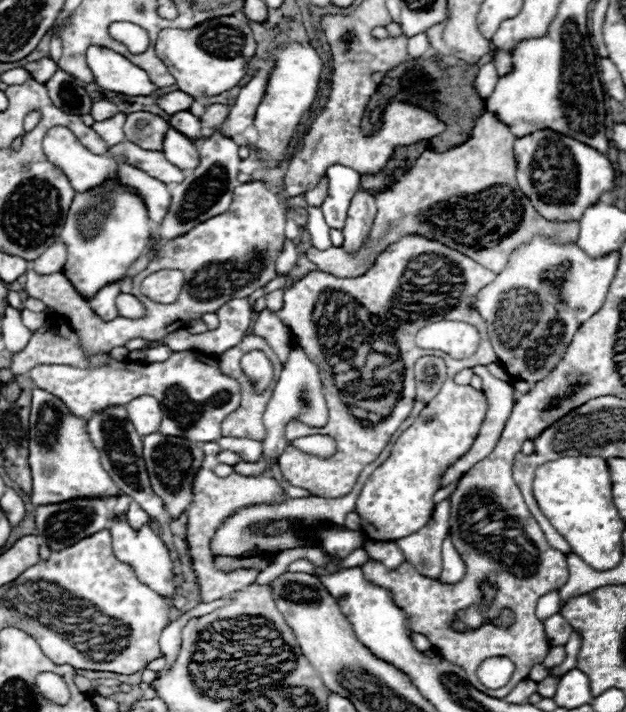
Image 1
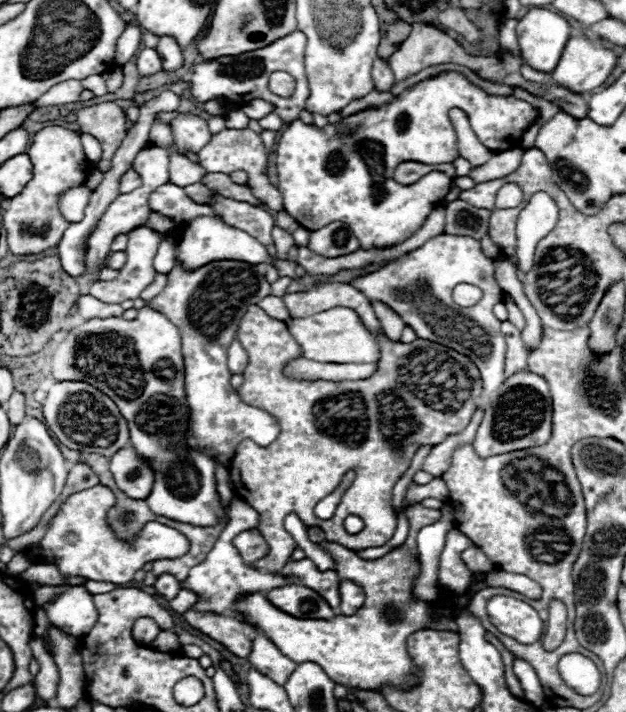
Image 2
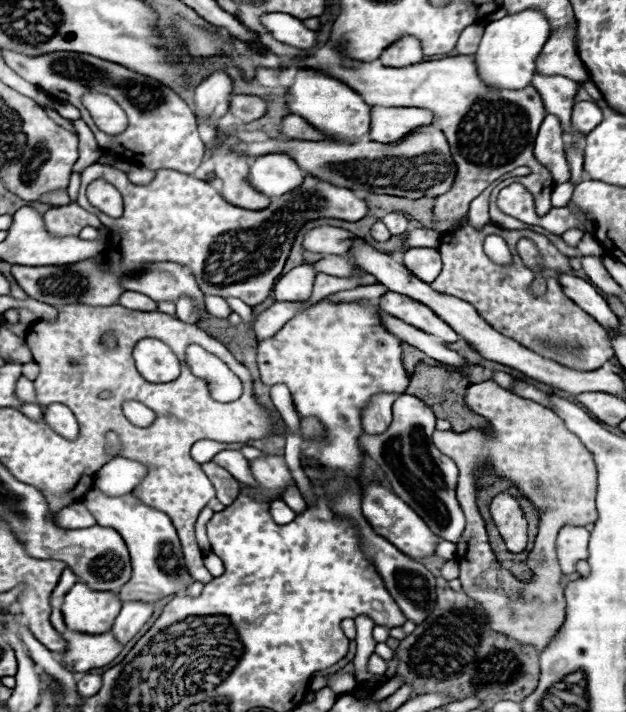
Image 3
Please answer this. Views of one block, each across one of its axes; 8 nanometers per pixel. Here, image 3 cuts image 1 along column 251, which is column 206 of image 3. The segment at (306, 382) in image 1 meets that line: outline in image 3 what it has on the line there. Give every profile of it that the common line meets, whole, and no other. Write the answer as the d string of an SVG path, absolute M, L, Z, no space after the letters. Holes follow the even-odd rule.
M214 462L202 464L202 470L204 470L204 474L212 480L214 488L216 488L216 492L218 492L218 500L220 500L224 506L230 506L230 504L238 498L238 494L240 494L240 484L238 484L238 480L234 480L224 468L220 468L220 466L214 464Z

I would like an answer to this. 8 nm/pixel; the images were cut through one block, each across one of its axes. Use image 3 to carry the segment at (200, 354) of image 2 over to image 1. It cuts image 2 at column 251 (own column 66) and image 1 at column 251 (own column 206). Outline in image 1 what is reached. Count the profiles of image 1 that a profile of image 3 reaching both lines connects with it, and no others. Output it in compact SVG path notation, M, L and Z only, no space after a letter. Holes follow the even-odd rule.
M246 182L240 184L234 190L234 200L222 216L214 216L198 226L194 226L190 232L168 240L160 248L160 256L156 256L146 270L142 270L132 280L132 294L146 304L146 316L138 320L126 320L116 318L110 322L102 322L96 318L94 312L90 312L88 302L72 302L76 300L78 292L74 286L66 280L62 272L40 276L32 268L26 272L26 286L24 290L28 296L42 300L48 308L54 308L56 312L62 312L68 320L68 324L82 336L82 346L88 354L94 352L110 352L116 346L124 346L132 338L142 340L160 340L166 334L184 328L192 320L200 320L208 312L216 312L222 304L234 298L246 298L254 290L264 288L270 280L276 278L276 258L282 252L284 246L284 226L286 226L286 208L278 202L276 194L264 188L262 182ZM158 270L182 270L184 272L184 288L174 304L158 304L158 302L146 302L146 298L140 292L140 282Z

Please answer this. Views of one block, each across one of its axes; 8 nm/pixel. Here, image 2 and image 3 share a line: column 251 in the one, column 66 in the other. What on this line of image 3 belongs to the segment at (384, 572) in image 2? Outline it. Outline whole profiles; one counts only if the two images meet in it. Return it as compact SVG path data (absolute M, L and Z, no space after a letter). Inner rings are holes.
M76 582L64 596L62 614L70 630L78 632L108 632L118 616L122 600L116 592L92 590L82 582Z

